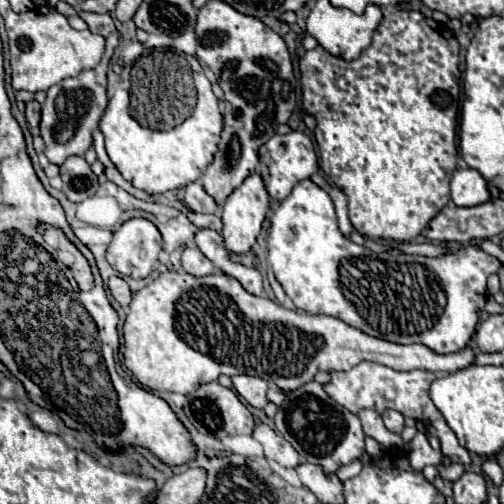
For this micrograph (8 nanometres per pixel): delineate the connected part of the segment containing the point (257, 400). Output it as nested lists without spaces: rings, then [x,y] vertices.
[[[235,375],[233,377],[233,387],[235,391],[253,407],[263,409],[267,405],[267,383],[259,377],[249,377],[249,375]]]

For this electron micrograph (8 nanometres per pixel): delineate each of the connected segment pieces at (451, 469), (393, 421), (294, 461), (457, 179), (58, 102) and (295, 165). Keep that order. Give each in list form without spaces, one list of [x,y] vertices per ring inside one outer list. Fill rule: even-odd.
[[[441,463],[441,465],[437,465],[437,471],[439,471],[439,477],[441,477],[443,481],[453,483],[455,479],[459,479],[459,477],[463,475],[465,467],[463,467],[463,465],[455,465],[455,463],[449,463],[449,465]]]
[[[385,411],[382,414],[382,419],[385,427],[387,427],[389,431],[393,431],[393,433],[401,433],[403,427],[405,427],[405,419],[403,419],[403,415],[401,415],[399,411]]]
[[[257,425],[253,431],[253,437],[263,445],[265,457],[271,461],[277,461],[281,467],[297,467],[301,463],[299,453],[287,443],[279,433],[269,429],[267,425]]]
[[[457,169],[451,179],[451,199],[459,207],[475,207],[489,201],[485,179],[475,169]]]
[[[113,33],[107,37],[107,51],[101,59],[101,63],[89,71],[81,71],[77,77],[63,79],[59,85],[49,87],[47,99],[41,105],[41,137],[45,141],[45,157],[61,165],[71,155],[85,155],[85,151],[91,147],[93,131],[97,129],[97,123],[105,111],[107,105],[107,67],[109,59],[113,55],[113,49],[119,43],[119,33]]]
[[[289,131],[287,135],[273,135],[259,149],[257,173],[263,177],[265,189],[273,201],[283,201],[291,193],[295,183],[311,177],[317,171],[319,171],[319,163],[317,163],[313,141],[301,131]]]

